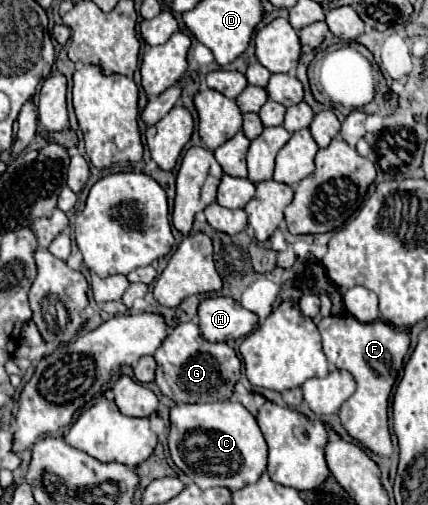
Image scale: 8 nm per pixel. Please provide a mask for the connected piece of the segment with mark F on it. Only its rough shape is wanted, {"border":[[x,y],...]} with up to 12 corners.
{"border":[[350,314],[322,318],[328,362],[356,392],[342,426],[390,456],[388,398],[410,348],[408,332]]}

